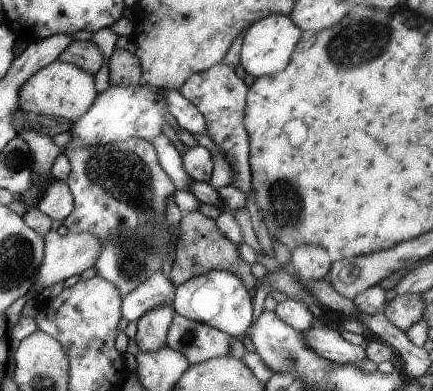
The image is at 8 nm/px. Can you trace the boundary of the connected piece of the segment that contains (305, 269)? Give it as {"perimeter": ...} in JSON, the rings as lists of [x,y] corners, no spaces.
{"perimeter":[[[302,245],[291,251],[291,264],[295,273],[307,281],[324,279],[330,272],[332,259],[328,251],[318,245]]]}

